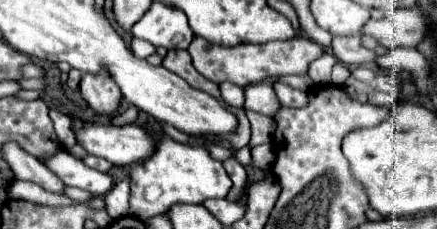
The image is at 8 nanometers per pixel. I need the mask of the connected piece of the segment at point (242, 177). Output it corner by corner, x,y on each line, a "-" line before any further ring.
236,157
224,161
224,169
228,173
228,177
232,179
232,189
228,191
226,199
232,201
232,203
240,203
240,199
244,197
246,193
246,187
248,187
248,177
246,177
246,169
236,161

